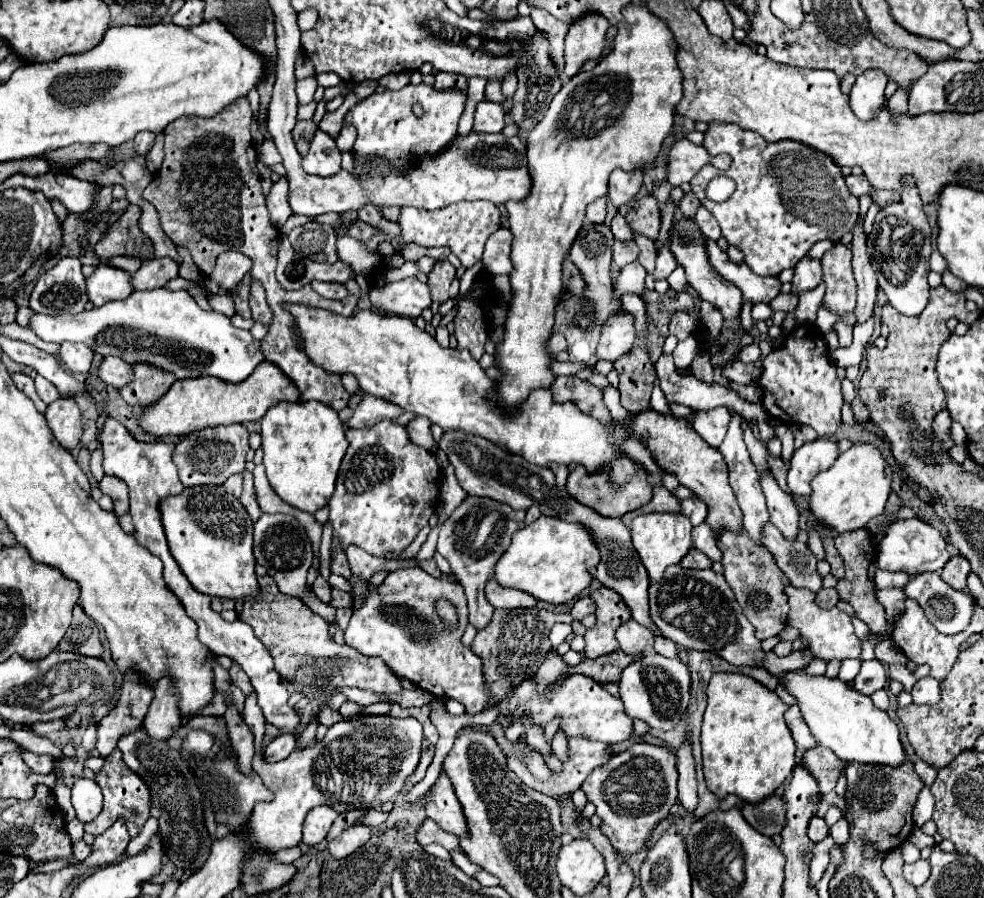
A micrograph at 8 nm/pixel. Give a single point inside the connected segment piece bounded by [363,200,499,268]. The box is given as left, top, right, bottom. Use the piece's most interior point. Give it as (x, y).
(464, 227)

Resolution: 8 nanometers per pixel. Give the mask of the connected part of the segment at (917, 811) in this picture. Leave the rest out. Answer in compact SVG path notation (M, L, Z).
M924 787L923 790L921 790L921 792L919 793L912 812L915 825L921 827L925 822L932 819L934 809L934 796L931 794L929 787Z

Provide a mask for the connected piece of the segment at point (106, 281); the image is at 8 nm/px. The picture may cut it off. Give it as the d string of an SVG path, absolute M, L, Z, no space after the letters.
M103 260L87 278L87 294L95 306L103 306L113 300L125 300L131 292L131 274L107 264L107 260Z

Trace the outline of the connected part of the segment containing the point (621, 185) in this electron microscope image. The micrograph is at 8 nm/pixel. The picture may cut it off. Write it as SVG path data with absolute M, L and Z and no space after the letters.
M615 170L609 178L609 200L613 202L615 208L625 206L629 200L635 198L635 194L639 192L643 184L643 174L637 172L623 172L623 170Z

